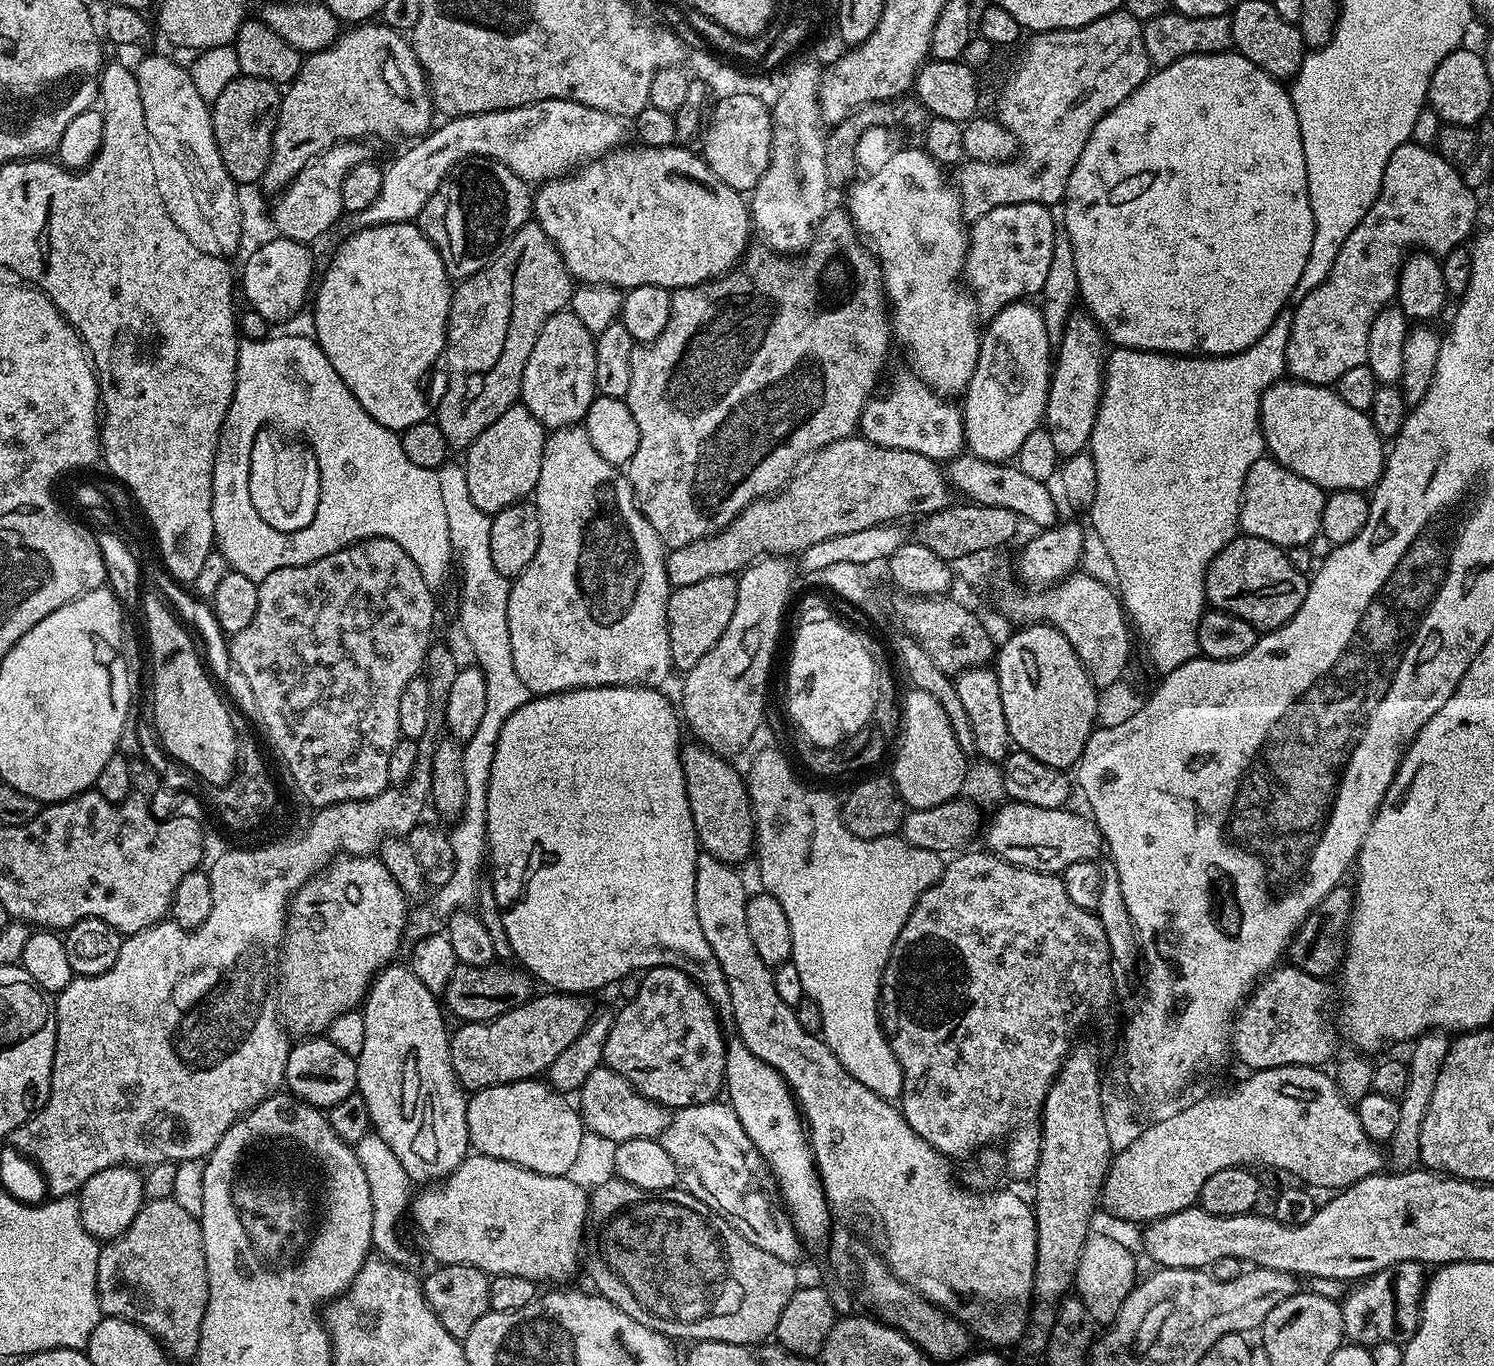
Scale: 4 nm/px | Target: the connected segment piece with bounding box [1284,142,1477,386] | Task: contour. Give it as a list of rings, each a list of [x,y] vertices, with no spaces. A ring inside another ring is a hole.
[[[1415,142],[1398,146],[1398,150],[1390,154],[1390,162],[1386,162],[1386,174],[1382,178],[1374,206],[1370,206],[1366,218],[1358,222],[1354,234],[1350,234],[1350,238],[1342,242],[1342,250],[1338,250],[1338,258],[1334,258],[1334,266],[1330,266],[1326,282],[1310,290],[1310,294],[1306,294],[1306,298],[1295,305],[1297,308],[1292,312],[1284,363],[1287,375],[1293,380],[1302,380],[1305,384],[1332,386],[1342,374],[1346,374],[1346,370],[1367,364],[1366,346],[1370,326],[1376,315],[1396,300],[1396,282],[1400,278],[1400,268],[1406,257],[1413,250],[1423,250],[1437,258],[1443,258],[1450,250],[1461,247],[1465,243],[1464,239],[1473,235],[1476,196],[1474,189],[1466,186],[1461,169],[1446,162],[1446,158],[1442,158],[1439,152]]]

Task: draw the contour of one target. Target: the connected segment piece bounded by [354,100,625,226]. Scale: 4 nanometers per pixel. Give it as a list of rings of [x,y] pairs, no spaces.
[[[543,100],[517,108],[507,108],[497,112],[483,112],[469,116],[454,116],[443,121],[445,124],[433,127],[427,134],[419,137],[415,142],[409,143],[408,148],[392,165],[384,168],[382,190],[378,190],[378,198],[366,206],[366,210],[355,213],[355,223],[360,226],[369,224],[406,224],[415,221],[426,202],[442,186],[442,182],[451,174],[457,164],[464,160],[483,158],[496,160],[506,166],[518,178],[525,182],[543,182],[554,180],[567,175],[590,160],[601,159],[607,152],[621,147],[624,140],[625,121],[619,116],[611,116],[602,110],[594,110],[590,106],[582,106],[578,102],[569,100]]]

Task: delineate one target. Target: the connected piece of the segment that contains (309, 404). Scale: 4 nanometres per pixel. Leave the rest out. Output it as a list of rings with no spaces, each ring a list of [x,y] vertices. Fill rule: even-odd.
[[[270,334],[265,340],[241,339],[239,341],[236,349],[236,385],[234,386],[234,394],[228,407],[228,413],[224,419],[224,425],[220,431],[220,441],[218,442],[218,450],[214,458],[212,517],[214,518],[215,551],[221,552],[225,556],[231,571],[238,574],[246,574],[246,578],[257,582],[264,580],[266,574],[274,574],[274,570],[309,564],[318,558],[326,558],[326,554],[334,554],[338,550],[349,548],[360,540],[369,540],[375,536],[390,538],[390,542],[398,542],[398,546],[402,546],[402,550],[406,550],[406,554],[410,554],[410,558],[414,558],[414,566],[418,566],[418,570],[422,570],[422,578],[426,578],[426,586],[430,589],[439,590],[447,582],[448,567],[451,564],[453,567],[454,564],[454,553],[450,542],[450,526],[446,526],[446,505],[442,503],[442,493],[438,487],[436,469],[414,466],[414,462],[410,462],[410,458],[406,458],[406,450],[402,450],[402,442],[399,435],[391,432],[386,426],[374,422],[374,418],[370,418],[370,414],[366,414],[366,410],[362,410],[358,398],[354,398],[354,394],[350,394],[346,382],[342,382],[342,378],[338,378],[338,370],[334,370],[334,366],[330,366],[330,358],[326,358],[326,354],[311,335],[276,336],[276,334]],[[267,420],[280,420],[281,422],[288,420],[288,424],[308,424],[308,440],[312,440],[312,444],[316,444],[316,456],[320,456],[320,472],[324,472],[323,503],[320,503],[318,518],[308,530],[298,532],[294,536],[280,536],[274,530],[266,528],[266,518],[258,512],[258,508],[256,508],[256,504],[254,504],[254,500],[252,500],[252,496],[249,493],[250,466],[248,465],[248,444],[252,444],[252,432],[257,432],[258,426],[266,424]]]

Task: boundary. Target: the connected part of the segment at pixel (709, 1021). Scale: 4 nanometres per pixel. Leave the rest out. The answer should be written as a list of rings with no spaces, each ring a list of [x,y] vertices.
[[[650,968],[642,979],[632,1001],[620,1013],[615,1013],[610,1036],[606,1038],[603,1063],[626,1077],[648,1100],[664,1105],[665,1109],[713,1103],[725,1087],[726,1036],[720,1033],[720,1018],[707,992],[677,968]]]

